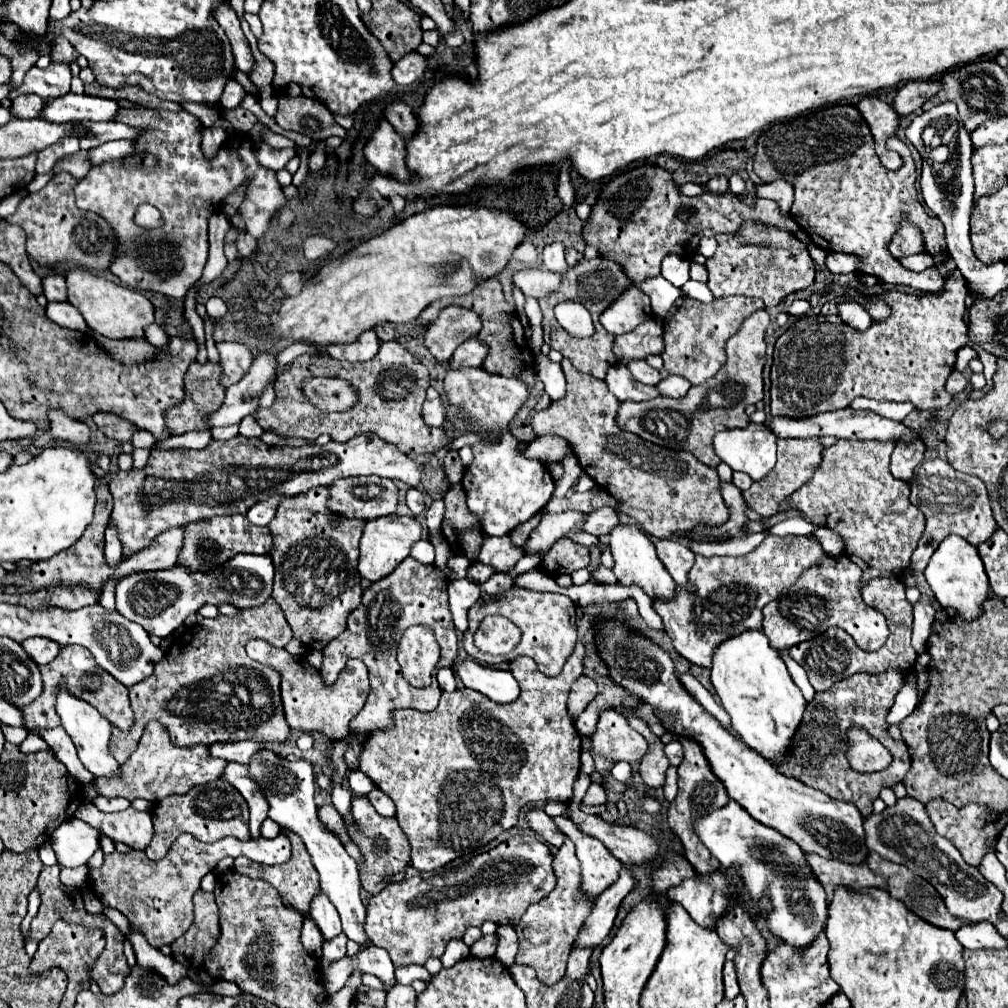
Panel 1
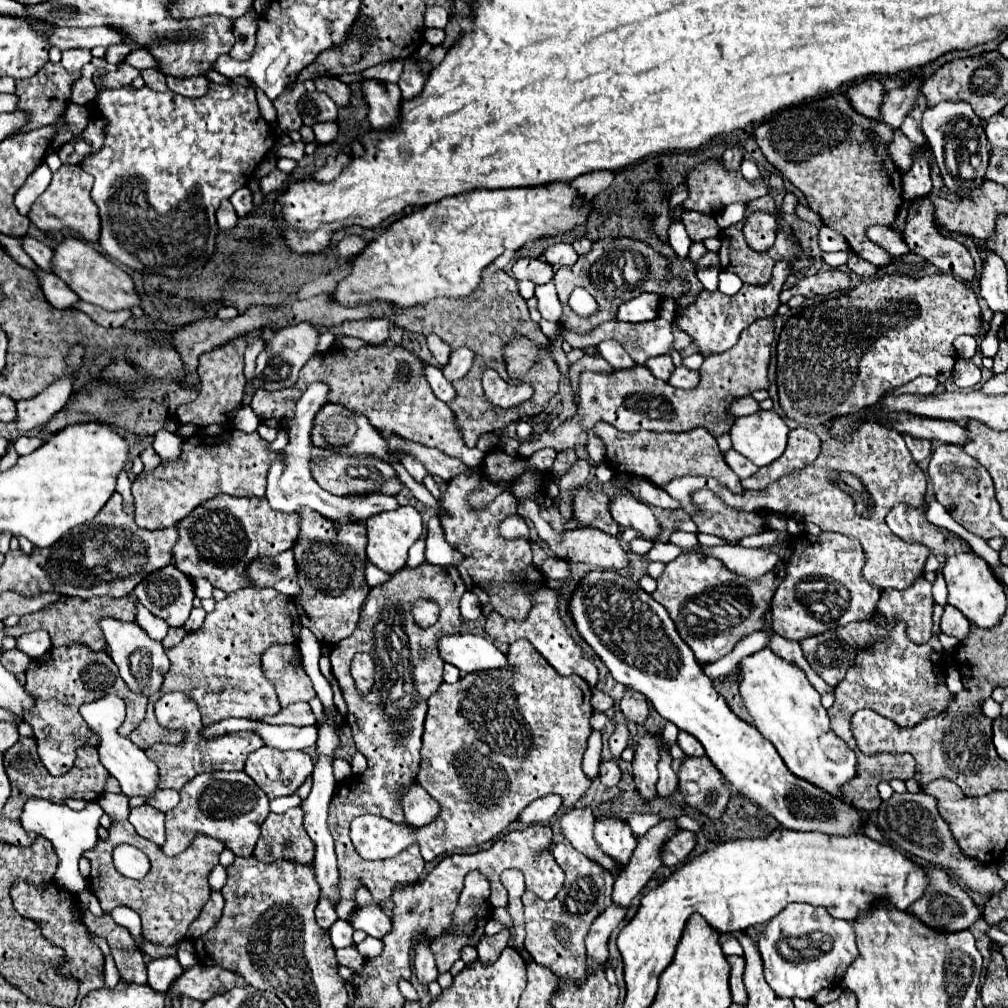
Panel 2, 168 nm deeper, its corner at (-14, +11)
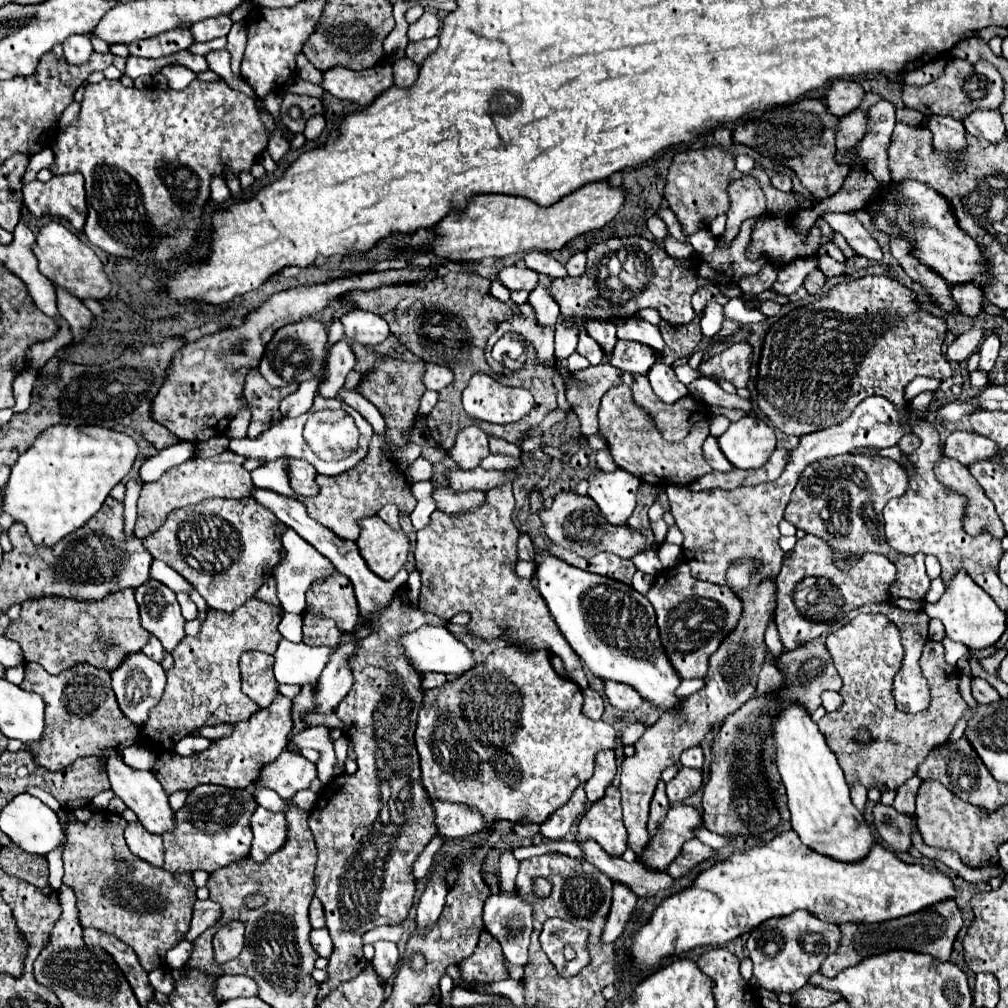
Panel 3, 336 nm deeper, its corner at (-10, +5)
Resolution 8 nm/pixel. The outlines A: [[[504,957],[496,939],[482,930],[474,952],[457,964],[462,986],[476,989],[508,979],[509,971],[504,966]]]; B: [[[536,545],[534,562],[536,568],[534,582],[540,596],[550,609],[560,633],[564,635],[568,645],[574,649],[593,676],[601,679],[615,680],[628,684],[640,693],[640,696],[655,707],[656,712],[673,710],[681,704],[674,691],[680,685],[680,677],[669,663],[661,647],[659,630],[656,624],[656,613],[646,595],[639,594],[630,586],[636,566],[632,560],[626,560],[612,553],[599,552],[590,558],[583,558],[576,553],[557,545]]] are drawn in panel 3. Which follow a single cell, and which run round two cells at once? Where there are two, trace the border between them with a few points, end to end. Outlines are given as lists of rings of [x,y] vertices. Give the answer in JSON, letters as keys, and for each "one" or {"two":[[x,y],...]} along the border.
{"A":"one","B":{"two":[[549,546],[556,556],[568,563],[629,585]]}}

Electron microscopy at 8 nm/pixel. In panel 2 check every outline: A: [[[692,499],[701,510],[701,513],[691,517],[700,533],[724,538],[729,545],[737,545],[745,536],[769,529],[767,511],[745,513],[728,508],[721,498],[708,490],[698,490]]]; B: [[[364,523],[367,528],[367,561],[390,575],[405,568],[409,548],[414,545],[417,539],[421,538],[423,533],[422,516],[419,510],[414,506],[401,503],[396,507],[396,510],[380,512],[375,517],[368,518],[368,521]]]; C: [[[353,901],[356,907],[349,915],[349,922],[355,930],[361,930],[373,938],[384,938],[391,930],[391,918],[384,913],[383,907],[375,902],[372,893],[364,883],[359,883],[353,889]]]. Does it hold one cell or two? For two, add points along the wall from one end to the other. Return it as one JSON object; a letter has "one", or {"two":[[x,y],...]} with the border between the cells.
{"A":"one","B":"one","C":"one"}

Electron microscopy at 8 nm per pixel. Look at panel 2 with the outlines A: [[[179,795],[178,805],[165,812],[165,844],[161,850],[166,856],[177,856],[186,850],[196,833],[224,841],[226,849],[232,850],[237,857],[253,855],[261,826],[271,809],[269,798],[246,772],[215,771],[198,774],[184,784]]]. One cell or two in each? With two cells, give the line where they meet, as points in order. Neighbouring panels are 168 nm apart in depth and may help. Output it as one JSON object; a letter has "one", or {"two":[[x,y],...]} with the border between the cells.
{"A":"one"}

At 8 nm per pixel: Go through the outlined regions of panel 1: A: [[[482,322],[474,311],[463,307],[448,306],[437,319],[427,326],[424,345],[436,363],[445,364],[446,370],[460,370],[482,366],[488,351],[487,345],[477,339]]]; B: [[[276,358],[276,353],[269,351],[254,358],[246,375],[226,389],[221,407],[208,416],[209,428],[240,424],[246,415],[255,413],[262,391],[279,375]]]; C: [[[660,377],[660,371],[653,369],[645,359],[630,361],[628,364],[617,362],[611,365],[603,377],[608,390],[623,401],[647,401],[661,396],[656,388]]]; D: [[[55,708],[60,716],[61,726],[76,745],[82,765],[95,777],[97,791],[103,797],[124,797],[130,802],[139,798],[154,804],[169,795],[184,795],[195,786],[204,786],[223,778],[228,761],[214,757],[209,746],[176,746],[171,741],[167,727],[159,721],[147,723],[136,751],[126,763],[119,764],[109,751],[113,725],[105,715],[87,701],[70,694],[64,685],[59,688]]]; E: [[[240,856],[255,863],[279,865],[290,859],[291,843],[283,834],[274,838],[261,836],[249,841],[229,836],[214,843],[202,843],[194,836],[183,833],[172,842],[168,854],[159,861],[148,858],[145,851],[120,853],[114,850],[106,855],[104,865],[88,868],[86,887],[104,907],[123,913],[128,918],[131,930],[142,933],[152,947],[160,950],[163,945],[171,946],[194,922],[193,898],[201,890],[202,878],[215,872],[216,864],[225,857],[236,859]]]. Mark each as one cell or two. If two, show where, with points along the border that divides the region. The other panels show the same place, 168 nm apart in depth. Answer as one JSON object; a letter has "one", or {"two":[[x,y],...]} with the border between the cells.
{"A":{"two":[[474,337],[471,336],[464,340],[453,351],[445,364]]},"B":"one","C":{"two":[[627,364],[626,367],[629,372],[639,382],[655,386]]},"D":{"two":[[121,764],[117,775],[95,778]]},"E":"one"}

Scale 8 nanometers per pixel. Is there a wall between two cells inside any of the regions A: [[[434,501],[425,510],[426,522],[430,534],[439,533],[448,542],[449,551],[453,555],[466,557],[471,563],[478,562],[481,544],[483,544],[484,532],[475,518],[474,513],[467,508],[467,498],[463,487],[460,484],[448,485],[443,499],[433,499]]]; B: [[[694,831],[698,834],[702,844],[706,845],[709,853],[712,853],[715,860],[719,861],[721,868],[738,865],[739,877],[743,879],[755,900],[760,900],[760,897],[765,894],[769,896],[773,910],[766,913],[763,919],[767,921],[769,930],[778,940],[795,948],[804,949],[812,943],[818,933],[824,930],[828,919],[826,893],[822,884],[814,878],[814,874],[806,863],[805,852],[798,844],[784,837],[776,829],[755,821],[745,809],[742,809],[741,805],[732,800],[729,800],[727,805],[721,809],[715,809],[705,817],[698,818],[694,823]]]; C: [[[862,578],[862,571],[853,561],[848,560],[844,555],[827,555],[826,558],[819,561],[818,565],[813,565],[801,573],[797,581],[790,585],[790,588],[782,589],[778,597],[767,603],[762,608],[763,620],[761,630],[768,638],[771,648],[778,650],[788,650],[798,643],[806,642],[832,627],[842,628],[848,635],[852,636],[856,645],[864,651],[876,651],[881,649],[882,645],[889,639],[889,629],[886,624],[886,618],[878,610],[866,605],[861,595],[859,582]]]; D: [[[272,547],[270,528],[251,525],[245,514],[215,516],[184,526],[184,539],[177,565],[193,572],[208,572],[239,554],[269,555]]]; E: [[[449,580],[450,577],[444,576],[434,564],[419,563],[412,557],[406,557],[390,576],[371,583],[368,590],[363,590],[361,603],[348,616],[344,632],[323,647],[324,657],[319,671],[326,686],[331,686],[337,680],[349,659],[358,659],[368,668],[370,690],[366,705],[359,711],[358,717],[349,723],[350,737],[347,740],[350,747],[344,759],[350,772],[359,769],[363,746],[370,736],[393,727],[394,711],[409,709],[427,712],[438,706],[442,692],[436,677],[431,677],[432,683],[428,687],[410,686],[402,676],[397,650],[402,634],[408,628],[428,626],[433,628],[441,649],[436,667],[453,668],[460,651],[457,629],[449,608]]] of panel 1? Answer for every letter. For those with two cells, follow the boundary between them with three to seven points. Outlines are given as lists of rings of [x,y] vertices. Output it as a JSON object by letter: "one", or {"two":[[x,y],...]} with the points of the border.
{"A":{"two":[[443,499],[444,512],[440,524],[441,533]]},"B":"one","C":"one","D":"one","E":"one"}

